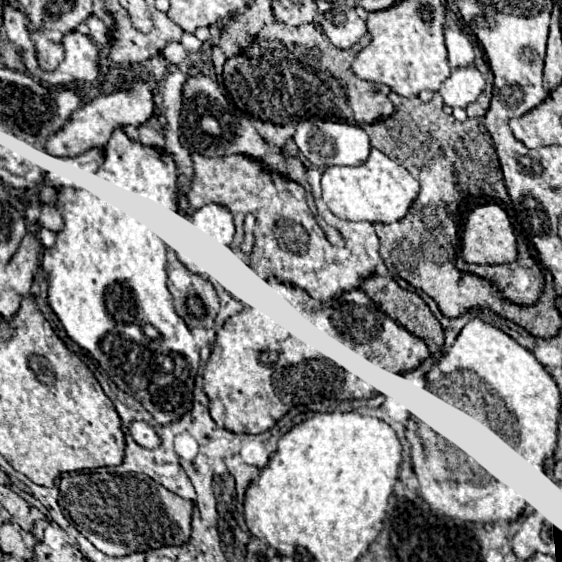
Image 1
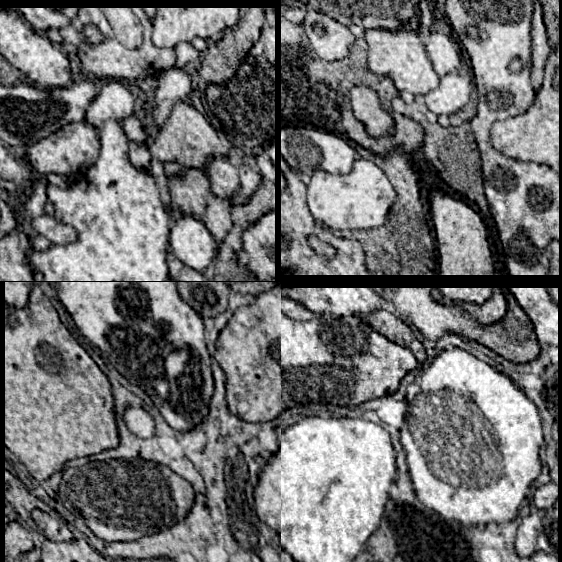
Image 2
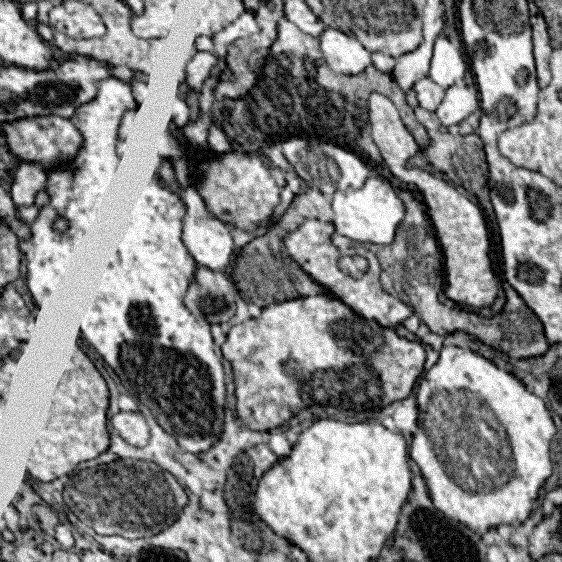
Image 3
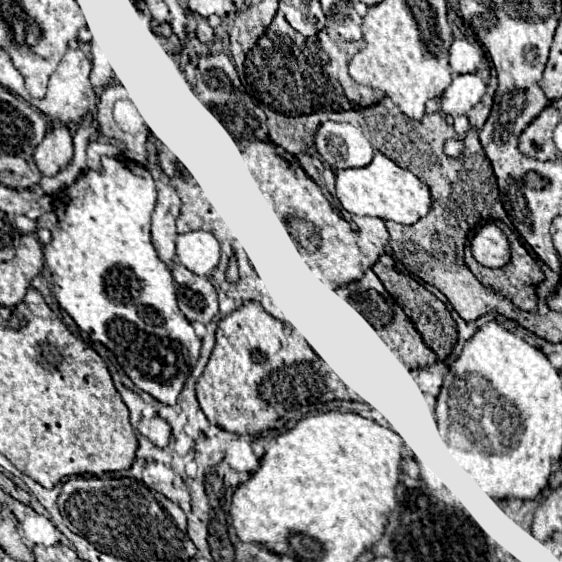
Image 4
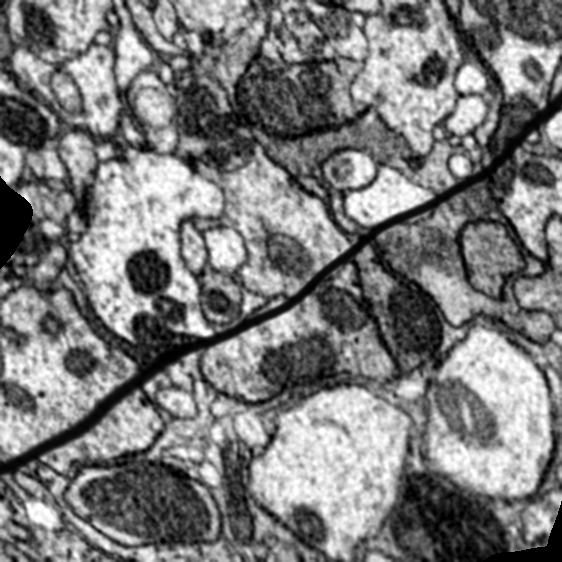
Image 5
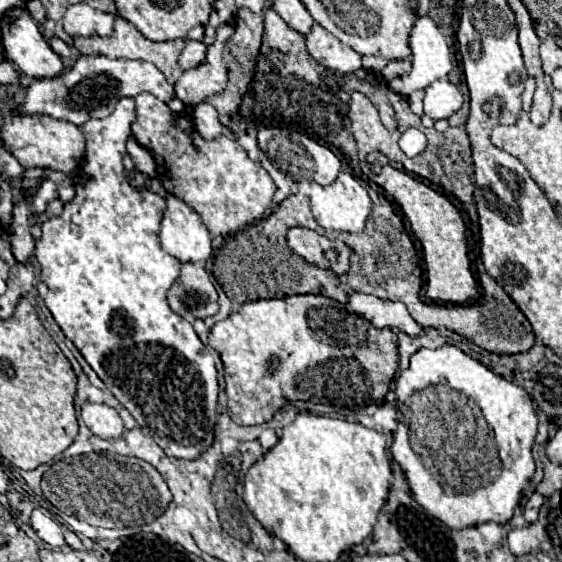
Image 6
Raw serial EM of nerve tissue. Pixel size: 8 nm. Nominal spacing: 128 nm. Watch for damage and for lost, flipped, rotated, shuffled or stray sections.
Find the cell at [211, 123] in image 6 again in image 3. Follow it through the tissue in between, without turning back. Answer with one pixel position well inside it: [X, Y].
[218, 140]

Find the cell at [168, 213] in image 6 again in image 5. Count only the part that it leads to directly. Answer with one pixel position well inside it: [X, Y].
[227, 251]

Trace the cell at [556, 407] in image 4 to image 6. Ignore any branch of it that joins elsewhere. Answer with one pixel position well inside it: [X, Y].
[465, 438]

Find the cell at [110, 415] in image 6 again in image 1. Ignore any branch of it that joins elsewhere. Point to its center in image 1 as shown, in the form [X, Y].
[145, 435]

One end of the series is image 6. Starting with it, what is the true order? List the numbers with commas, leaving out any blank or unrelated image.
6, 3, 2, 1, 4, 5

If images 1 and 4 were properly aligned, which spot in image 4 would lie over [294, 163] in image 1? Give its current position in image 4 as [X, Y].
[302, 162]

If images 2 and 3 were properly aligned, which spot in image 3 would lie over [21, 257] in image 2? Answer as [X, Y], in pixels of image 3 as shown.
[13, 244]

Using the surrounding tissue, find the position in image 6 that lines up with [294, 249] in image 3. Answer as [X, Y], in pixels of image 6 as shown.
[274, 241]

